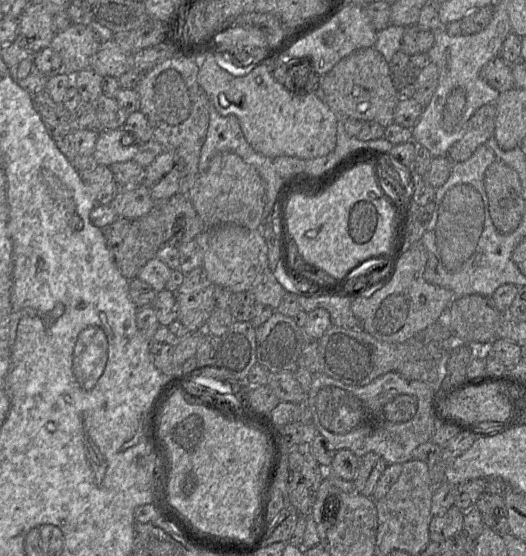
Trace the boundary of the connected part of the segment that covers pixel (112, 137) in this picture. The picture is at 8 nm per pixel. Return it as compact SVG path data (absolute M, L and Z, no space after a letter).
M102 129L98 131L98 139L92 154L93 163L110 167L115 163L134 160L140 144L125 147L121 143L122 135L127 132L120 129Z

